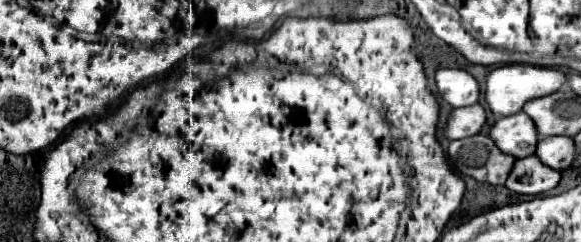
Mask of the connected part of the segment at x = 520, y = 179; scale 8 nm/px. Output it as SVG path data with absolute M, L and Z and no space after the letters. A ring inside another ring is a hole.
M535 155L517 159L505 187L521 195L537 195L553 189L561 179L561 173L543 165Z

